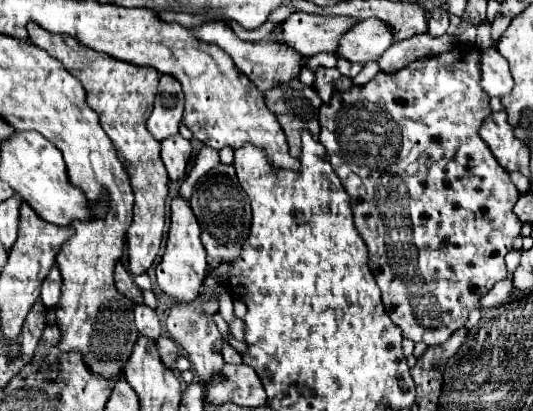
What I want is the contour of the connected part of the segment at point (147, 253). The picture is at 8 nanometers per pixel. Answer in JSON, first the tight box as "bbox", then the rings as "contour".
{"bbox":[28,23,168,275],"contour":[[[28,23],[28,33],[30,43],[38,45],[40,49],[46,49],[50,57],[62,61],[66,71],[78,77],[78,81],[86,91],[86,103],[100,115],[100,125],[114,143],[118,159],[122,161],[124,169],[130,175],[136,203],[134,203],[134,223],[128,229],[128,269],[134,275],[142,275],[150,269],[160,251],[164,231],[164,203],[168,197],[168,173],[160,159],[160,143],[146,129],[146,119],[154,105],[160,75],[156,69],[130,65],[126,61],[84,47],[68,35],[48,33],[36,23]]]}

